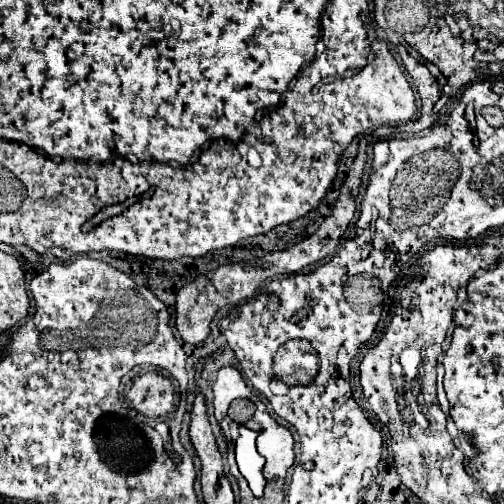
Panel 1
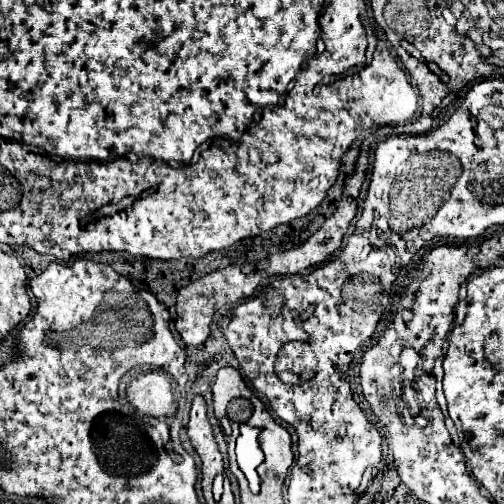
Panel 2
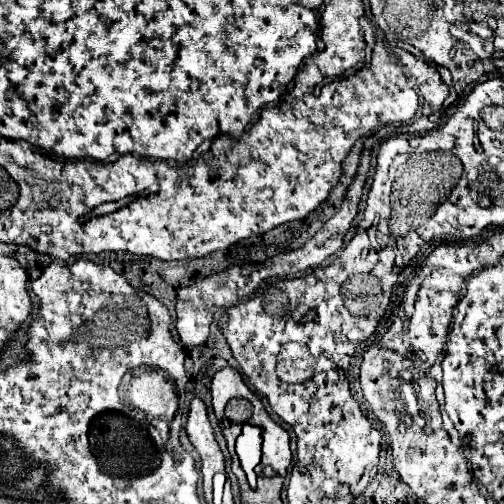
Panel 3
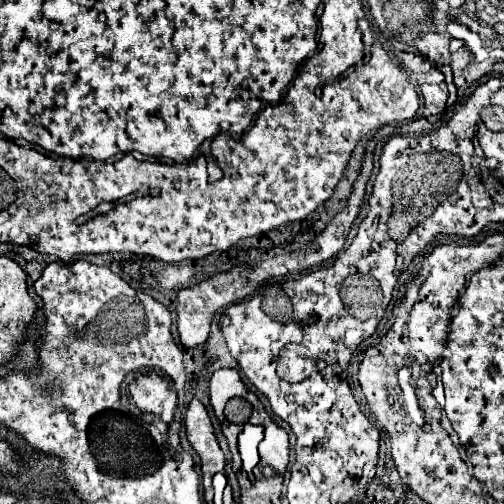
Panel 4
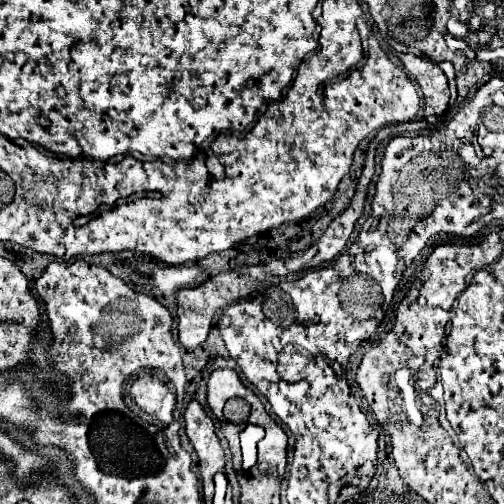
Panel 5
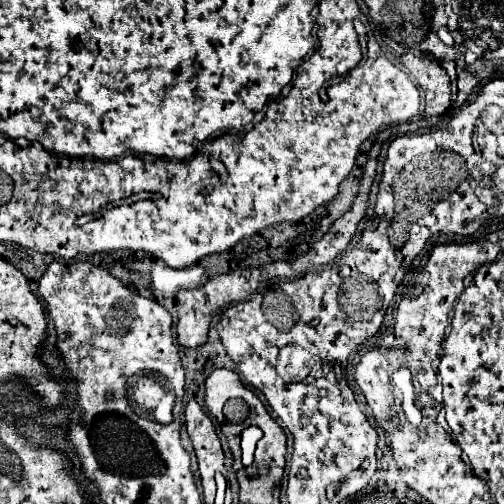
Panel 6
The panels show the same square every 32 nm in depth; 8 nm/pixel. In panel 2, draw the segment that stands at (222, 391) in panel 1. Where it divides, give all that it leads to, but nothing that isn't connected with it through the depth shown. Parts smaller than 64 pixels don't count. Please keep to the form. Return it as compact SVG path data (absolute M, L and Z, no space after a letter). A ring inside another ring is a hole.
M220 368L216 374L216 382L212 386L214 402L230 402L232 398L254 398L254 392L246 386L240 372L236 368Z

